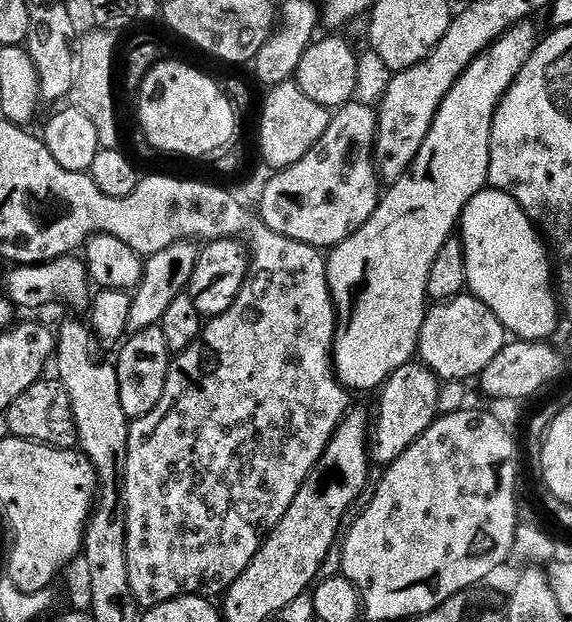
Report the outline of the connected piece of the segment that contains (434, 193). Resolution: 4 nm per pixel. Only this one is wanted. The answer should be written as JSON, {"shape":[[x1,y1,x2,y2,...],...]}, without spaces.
{"shape":[[522,22,508,29,503,36,500,36,491,47,485,49,475,61,469,65,467,69,461,73,459,80,452,89,449,90,447,97,440,104,440,108,436,112,435,121,432,128,428,132,428,136,424,140,424,144,420,148,420,152,416,154,415,160,411,167,404,173,399,180,392,183,386,191,382,193,379,207,369,218,369,222,363,225,359,231,354,232,348,240,344,240,342,244,338,244,330,253,327,260,327,284,331,287,331,298,335,301,335,347,333,349,333,363,335,366,335,375,339,377,339,381,343,383,343,387,348,390,354,388,374,388,379,390,387,379,394,374,396,369,405,364,412,363,416,359,419,350,419,335,421,334,421,326,427,317,427,309,429,307,429,297,427,294,427,282,429,280,429,270,433,266,433,262,437,258,437,254,441,250,441,246,445,246,447,240,452,239,454,230,460,223,463,215,463,207,472,200,477,193,484,191,488,187,487,175,489,174,489,162,491,161,491,123,495,117,495,107,499,101,503,99,504,93,511,88,511,84,515,80,516,74,523,68,527,59,531,57,532,52,537,47,535,41,535,28,531,22]]}

